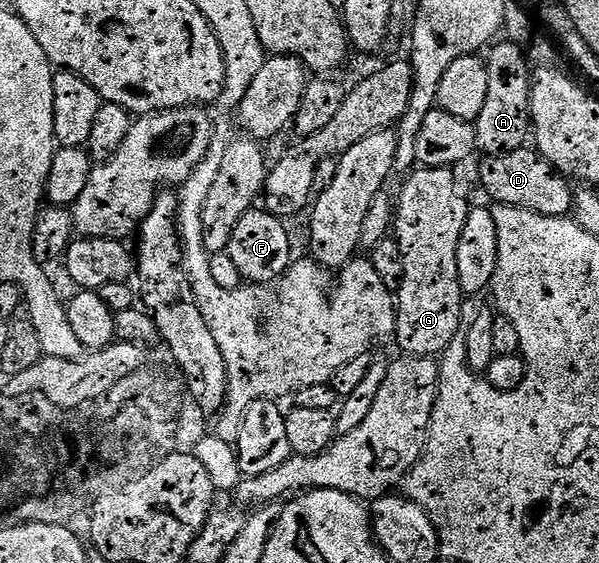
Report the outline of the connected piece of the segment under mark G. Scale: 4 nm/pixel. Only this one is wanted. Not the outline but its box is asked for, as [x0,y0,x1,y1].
[393,168,469,358]

